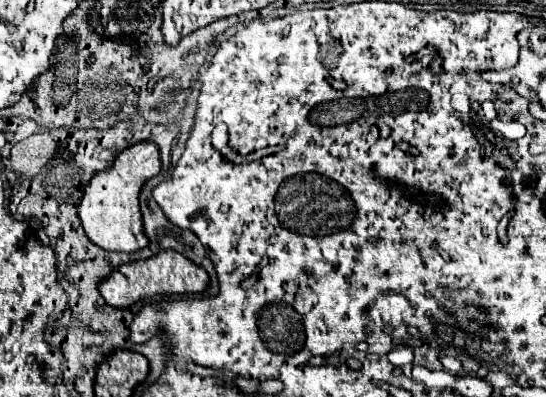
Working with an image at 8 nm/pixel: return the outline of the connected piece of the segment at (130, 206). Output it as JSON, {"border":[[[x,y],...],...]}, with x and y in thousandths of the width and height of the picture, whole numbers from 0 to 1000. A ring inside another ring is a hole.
{"border":[[[256,355],[227,375],[209,395],[194,431],[172,436],[165,461],[154,471],[154,496],[143,516],[143,547],[165,607],[194,632],[245,637],[271,617],[260,587],[260,537],[253,516],[253,491],[267,451],[293,436],[293,380],[282,355]]]}

